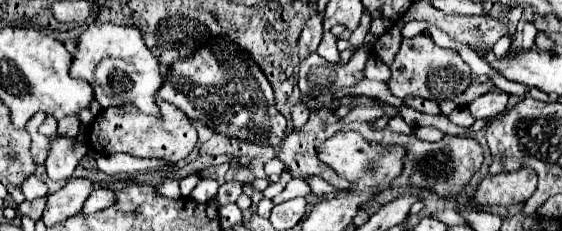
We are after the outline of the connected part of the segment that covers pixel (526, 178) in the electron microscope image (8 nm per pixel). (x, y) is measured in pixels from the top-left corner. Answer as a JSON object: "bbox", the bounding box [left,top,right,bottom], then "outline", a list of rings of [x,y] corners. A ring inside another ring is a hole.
{"bbox":[476,171,536,205],"outline":[[[514,171],[510,175],[496,175],[486,177],[480,181],[476,189],[476,203],[478,205],[516,205],[524,203],[536,191],[536,173],[534,171]]]}

